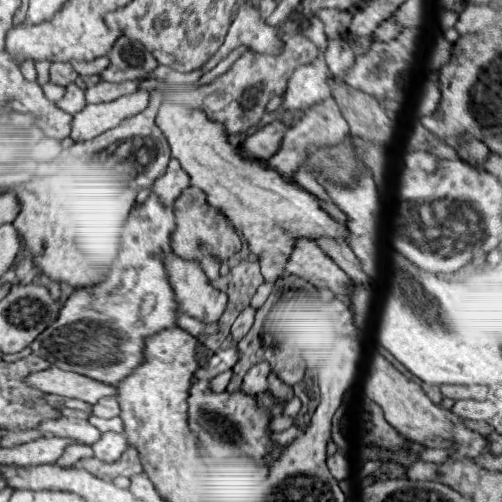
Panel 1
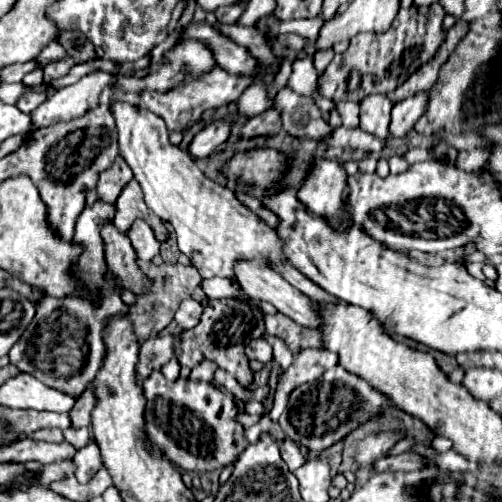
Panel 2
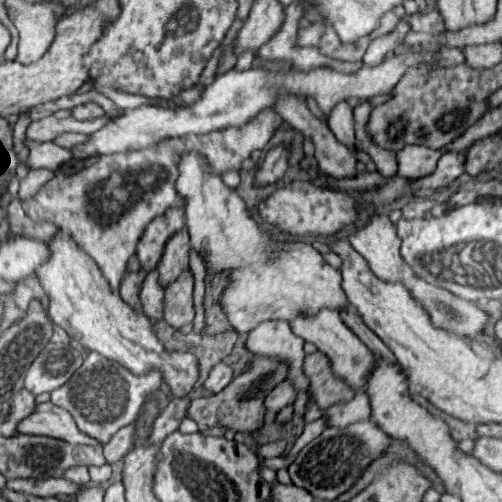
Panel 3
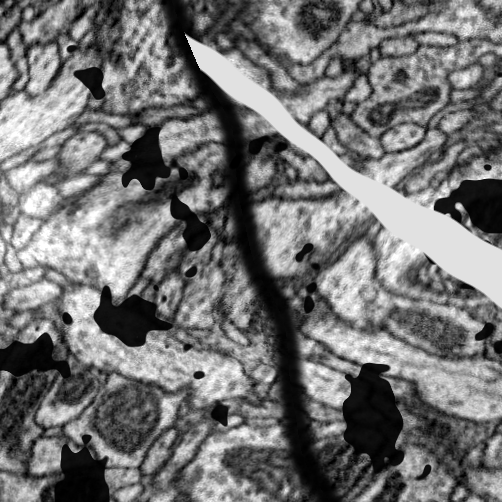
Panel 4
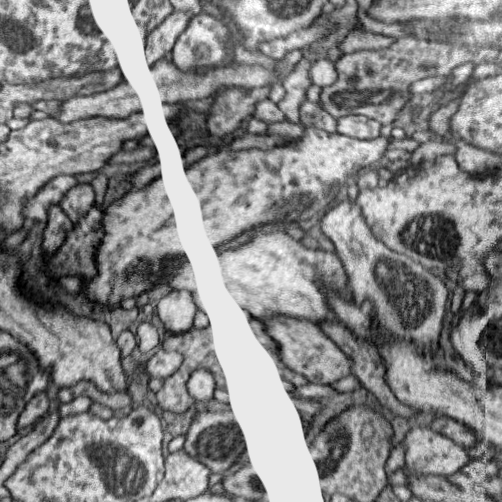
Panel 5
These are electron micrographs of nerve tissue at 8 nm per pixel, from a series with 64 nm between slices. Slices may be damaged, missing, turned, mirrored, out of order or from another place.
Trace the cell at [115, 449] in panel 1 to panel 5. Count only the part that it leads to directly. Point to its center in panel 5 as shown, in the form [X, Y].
[85, 465]

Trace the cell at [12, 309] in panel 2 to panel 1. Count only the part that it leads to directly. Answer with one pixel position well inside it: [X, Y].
[19, 317]

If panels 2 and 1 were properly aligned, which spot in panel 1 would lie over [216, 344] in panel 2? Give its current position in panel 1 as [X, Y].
[266, 344]

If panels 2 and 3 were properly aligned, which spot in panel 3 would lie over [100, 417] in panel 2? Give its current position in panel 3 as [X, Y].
[126, 461]

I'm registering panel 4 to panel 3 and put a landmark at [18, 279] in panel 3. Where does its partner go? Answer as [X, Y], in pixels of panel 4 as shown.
[21, 314]

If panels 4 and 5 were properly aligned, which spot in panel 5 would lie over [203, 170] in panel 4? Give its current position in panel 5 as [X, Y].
[83, 143]

